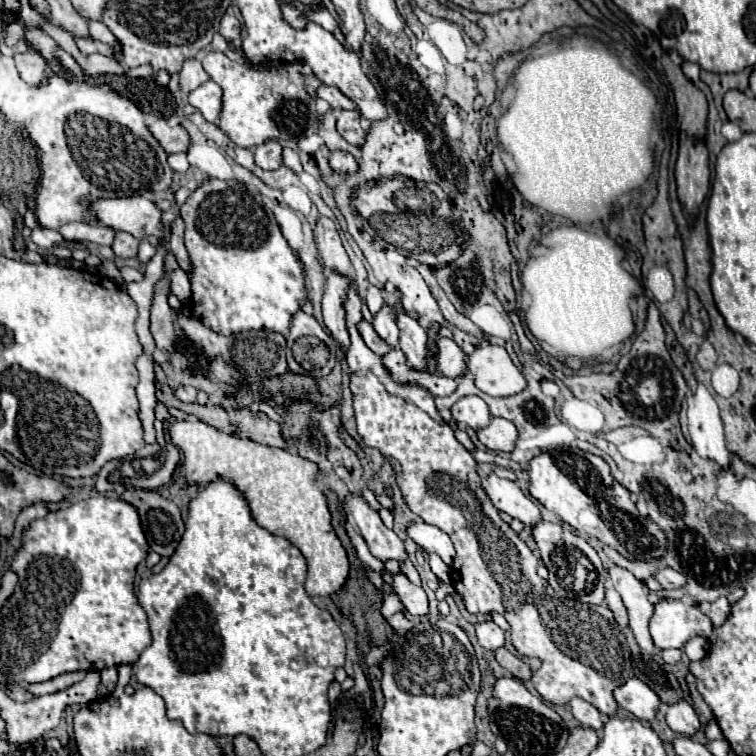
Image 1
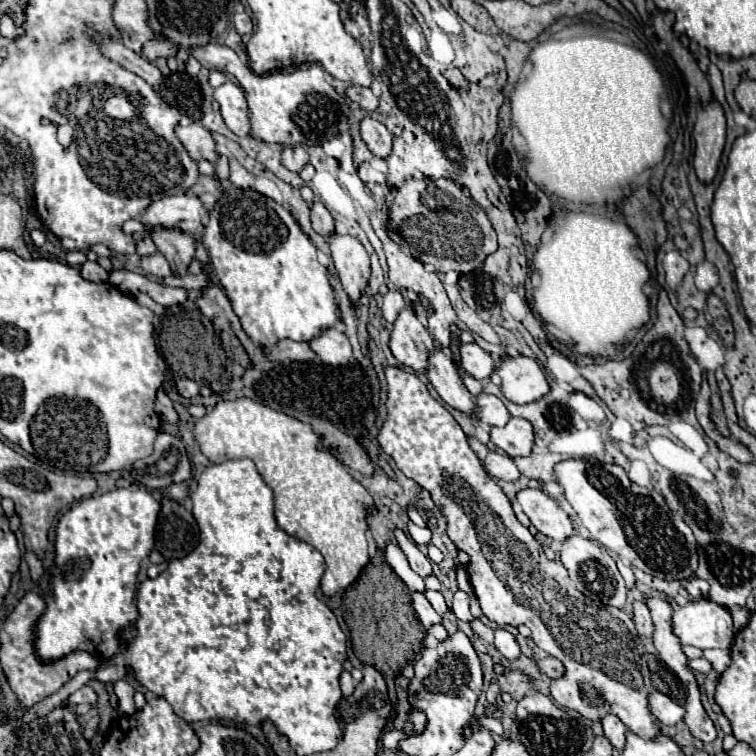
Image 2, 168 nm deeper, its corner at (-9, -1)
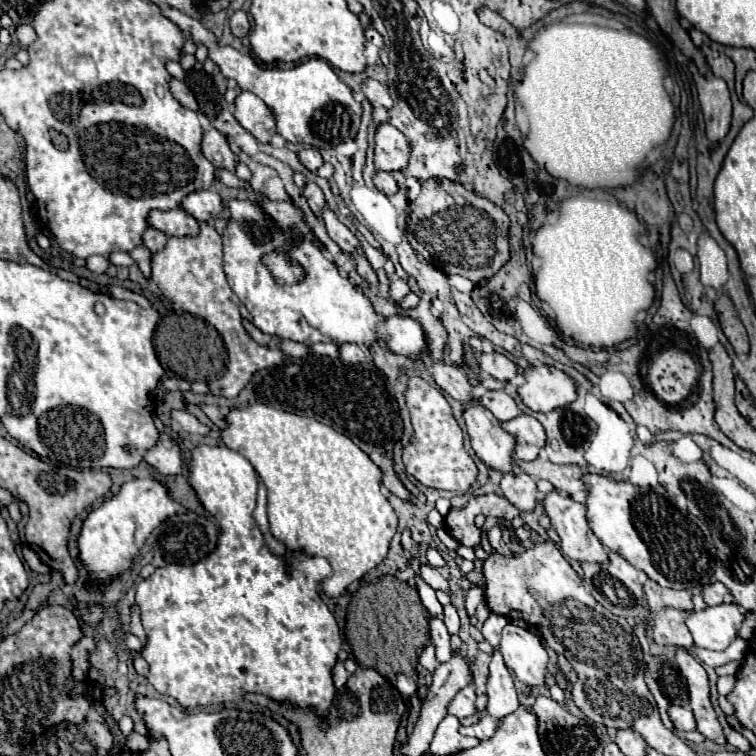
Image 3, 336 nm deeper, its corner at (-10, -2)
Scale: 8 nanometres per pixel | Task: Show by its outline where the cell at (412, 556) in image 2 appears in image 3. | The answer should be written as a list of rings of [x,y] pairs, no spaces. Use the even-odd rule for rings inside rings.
[[[420,564],[420,576],[422,576],[434,590],[436,590],[436,588],[442,588],[442,590],[450,592],[450,590],[448,590],[448,580],[442,578],[436,568],[432,568],[432,566],[428,566],[428,564]]]

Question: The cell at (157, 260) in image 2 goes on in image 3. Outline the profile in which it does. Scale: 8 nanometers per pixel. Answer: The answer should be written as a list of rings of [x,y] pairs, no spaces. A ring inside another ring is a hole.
[[[204,222],[196,238],[168,238],[164,250],[152,256],[152,280],[160,286],[164,296],[174,302],[176,310],[204,318],[208,324],[214,324],[224,338],[224,346],[228,350],[228,368],[222,378],[208,384],[212,394],[236,398],[238,392],[250,382],[254,372],[284,360],[280,350],[256,344],[242,328],[242,318],[238,312],[238,304],[241,303],[228,286],[222,266],[222,238],[210,224]]]

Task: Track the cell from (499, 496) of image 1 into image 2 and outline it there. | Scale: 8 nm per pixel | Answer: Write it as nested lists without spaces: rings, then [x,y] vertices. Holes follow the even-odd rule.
[[[523,489],[517,493],[517,501],[531,523],[553,541],[563,543],[563,539],[569,539],[577,533],[567,511],[541,489]]]

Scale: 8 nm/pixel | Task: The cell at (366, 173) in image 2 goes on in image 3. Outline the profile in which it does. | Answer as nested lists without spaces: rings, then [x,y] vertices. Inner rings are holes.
[[[376,170],[376,174],[374,174],[374,186],[380,192],[384,192],[386,196],[392,196],[398,190],[396,180],[392,178],[392,174],[390,172],[382,172],[382,170]]]

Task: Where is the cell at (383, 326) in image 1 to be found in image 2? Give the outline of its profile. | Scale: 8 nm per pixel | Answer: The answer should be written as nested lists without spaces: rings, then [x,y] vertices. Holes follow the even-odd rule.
[[[387,291],[383,295],[383,305],[381,305],[381,311],[383,311],[383,317],[393,323],[399,315],[399,311],[405,307],[405,299],[399,291]]]

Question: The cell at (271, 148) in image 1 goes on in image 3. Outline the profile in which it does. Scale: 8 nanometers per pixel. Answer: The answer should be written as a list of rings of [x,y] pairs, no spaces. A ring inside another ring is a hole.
[[[302,148],[300,152],[298,152],[298,158],[300,158],[300,162],[310,170],[310,172],[316,172],[320,166],[322,166],[322,156],[320,156],[320,152],[316,150],[316,148]]]

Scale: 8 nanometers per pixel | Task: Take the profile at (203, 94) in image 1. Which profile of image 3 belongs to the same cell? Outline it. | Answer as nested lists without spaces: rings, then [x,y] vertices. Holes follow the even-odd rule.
[[[240,92],[234,100],[234,118],[244,130],[248,130],[258,142],[270,142],[276,134],[276,124],[272,124],[272,114],[268,106],[252,92]]]

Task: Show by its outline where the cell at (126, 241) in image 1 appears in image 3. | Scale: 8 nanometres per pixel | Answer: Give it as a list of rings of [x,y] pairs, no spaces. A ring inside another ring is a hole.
[[[146,228],[146,232],[142,234],[142,244],[154,254],[154,252],[158,252],[160,248],[164,248],[164,244],[166,244],[166,236],[160,232],[160,230],[154,230],[154,228]]]

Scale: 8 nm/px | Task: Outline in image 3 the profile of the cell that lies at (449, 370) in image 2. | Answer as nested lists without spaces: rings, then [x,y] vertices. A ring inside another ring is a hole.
[[[474,400],[470,404],[464,404],[462,416],[478,458],[498,472],[512,472],[516,468],[514,440],[508,436],[508,432],[502,430],[492,412]]]

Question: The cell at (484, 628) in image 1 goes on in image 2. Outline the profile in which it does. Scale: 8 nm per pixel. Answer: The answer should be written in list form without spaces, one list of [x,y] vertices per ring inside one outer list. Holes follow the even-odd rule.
[[[497,629],[497,631],[495,631],[495,647],[497,647],[497,651],[499,651],[507,661],[515,661],[515,659],[519,659],[519,655],[521,655],[521,649],[519,649],[517,639],[515,639],[509,631],[505,631],[505,629]]]

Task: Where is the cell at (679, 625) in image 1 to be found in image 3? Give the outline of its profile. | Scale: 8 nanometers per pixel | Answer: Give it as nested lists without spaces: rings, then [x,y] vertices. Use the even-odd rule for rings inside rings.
[[[718,604],[718,606],[708,606],[702,612],[694,612],[694,610],[688,612],[686,626],[698,648],[722,652],[738,636],[742,620],[744,614],[738,612],[736,606]]]

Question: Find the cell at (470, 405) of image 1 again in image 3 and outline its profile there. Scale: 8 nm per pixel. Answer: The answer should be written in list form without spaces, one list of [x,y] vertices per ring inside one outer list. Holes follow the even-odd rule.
[[[486,390],[486,392],[482,394],[480,402],[482,402],[482,406],[488,408],[500,422],[512,420],[512,418],[516,418],[516,416],[520,414],[516,402],[514,402],[506,392],[502,392],[502,390],[496,390],[496,392]]]

